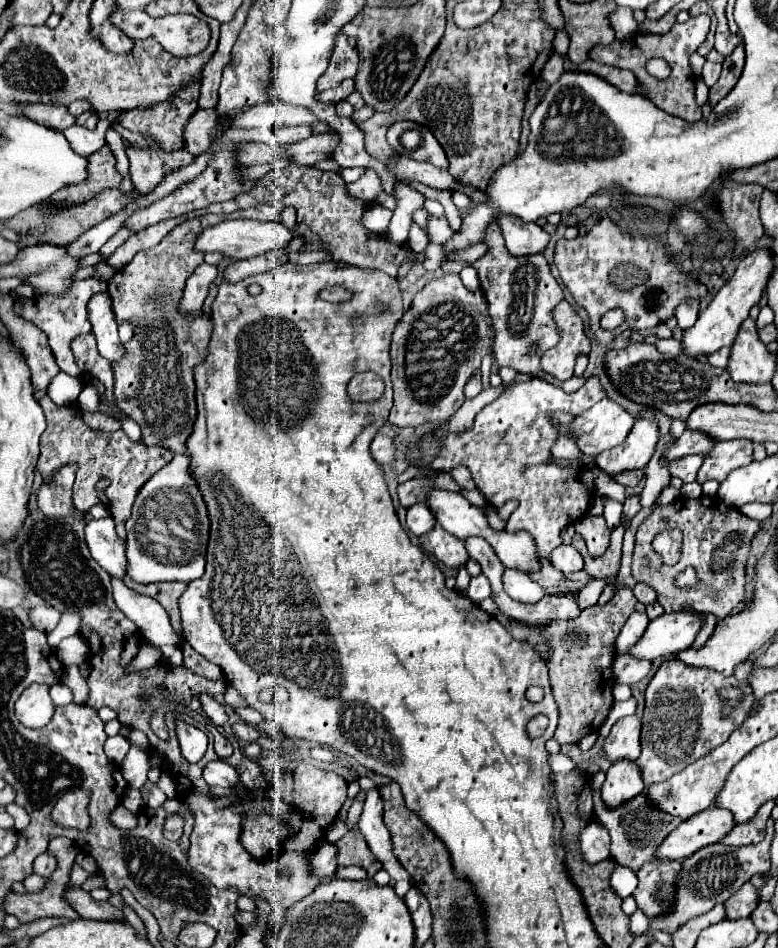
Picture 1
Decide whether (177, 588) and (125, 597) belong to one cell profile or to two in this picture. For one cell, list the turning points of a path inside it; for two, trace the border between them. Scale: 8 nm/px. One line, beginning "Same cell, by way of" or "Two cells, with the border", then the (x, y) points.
Two cells, with the border (123, 581), (131, 590), (150, 596), (152, 599), (157, 600), (158, 603), (161, 603), (161, 606), (169, 614), (172, 627), (175, 629), (181, 643)

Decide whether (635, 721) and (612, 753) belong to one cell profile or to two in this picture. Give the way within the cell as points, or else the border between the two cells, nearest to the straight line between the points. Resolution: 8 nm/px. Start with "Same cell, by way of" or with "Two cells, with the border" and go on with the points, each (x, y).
Same cell, by way of (619, 740)

